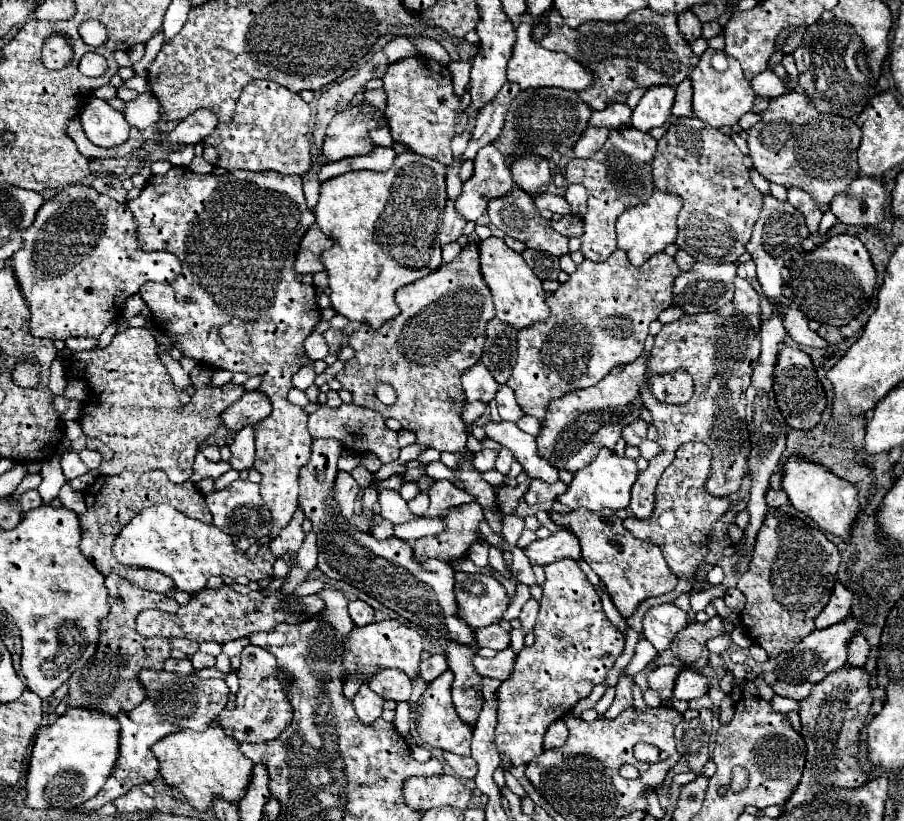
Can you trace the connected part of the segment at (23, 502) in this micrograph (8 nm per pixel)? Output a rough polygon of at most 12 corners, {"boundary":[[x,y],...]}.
{"boundary":[[29,490],[19,498],[23,512],[41,506],[37,490]]}

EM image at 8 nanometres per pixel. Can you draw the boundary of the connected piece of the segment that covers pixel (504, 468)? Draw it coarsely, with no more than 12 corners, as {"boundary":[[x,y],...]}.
{"boundary":[[507,448],[499,450],[495,468],[503,476],[509,474],[515,456]]}

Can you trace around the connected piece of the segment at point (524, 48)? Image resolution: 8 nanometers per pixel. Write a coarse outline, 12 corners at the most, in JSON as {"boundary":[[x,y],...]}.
{"boundary":[[521,16],[507,80],[527,88],[583,90],[591,76],[573,58],[531,40]]}

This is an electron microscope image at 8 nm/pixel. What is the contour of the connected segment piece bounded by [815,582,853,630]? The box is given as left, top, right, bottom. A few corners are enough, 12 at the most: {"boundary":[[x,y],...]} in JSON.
{"boundary":[[835,584],[833,596],[815,618],[823,630],[849,616],[853,592]]}

